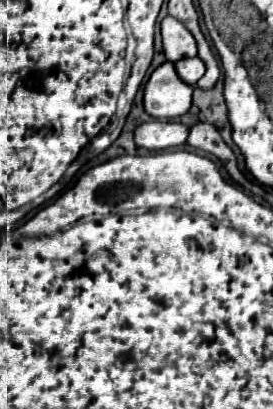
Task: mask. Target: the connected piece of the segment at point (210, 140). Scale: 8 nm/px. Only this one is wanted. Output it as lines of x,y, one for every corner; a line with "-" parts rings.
199,122
195,126
191,126
189,130
189,138
187,138
187,144
191,148
197,148
197,150
205,150
213,156
217,156
223,164
225,164
225,170
229,172
229,176
241,184
243,188
247,188
249,192
253,190
255,192
255,186
239,172
237,168
237,160
235,160
235,154
233,150
223,142
221,134
217,132
217,128
213,124
207,124
207,122

